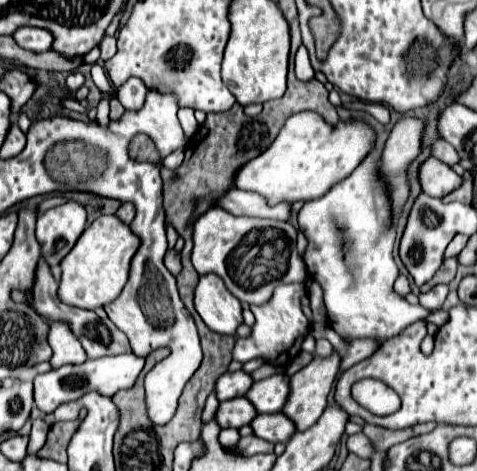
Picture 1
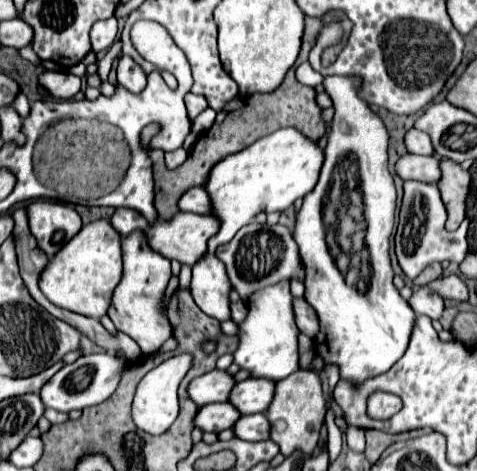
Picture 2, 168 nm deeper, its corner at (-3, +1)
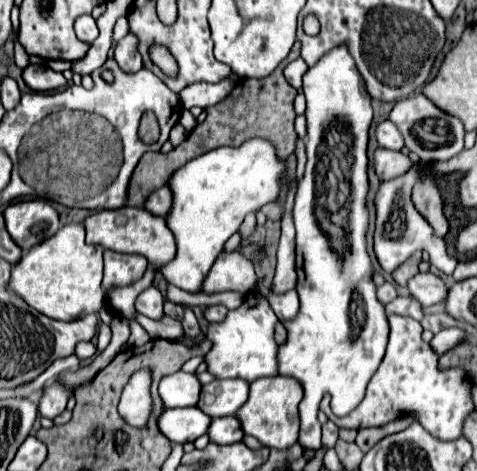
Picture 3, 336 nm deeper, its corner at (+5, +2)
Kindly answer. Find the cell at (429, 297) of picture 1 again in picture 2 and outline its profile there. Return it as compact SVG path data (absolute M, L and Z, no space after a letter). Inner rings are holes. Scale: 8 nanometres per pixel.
M426 286L414 290L414 294L412 294L412 298L408 300L408 304L410 304L410 308L412 308L416 314L426 314L426 316L430 316L432 320L438 320L438 318L442 316L442 310L444 310L442 298L440 298L436 292L432 292L430 288L426 288Z

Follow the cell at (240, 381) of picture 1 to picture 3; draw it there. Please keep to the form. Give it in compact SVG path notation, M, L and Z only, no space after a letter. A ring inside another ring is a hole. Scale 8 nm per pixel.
M172 373L160 381L158 387L166 407L192 407L200 401L202 383L196 373Z

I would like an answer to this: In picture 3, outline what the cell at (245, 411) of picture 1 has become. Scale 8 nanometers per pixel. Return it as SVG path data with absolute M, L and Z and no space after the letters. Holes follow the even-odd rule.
M198 407L188 409L166 409L160 417L160 431L172 443L196 441L200 435L208 433L212 417L208 417Z

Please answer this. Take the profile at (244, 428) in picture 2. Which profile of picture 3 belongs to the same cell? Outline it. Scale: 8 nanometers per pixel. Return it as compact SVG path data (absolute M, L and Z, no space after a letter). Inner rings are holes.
M216 417L216 419L212 419L208 437L212 443L218 443L218 445L240 443L244 439L242 423L236 421L236 417Z

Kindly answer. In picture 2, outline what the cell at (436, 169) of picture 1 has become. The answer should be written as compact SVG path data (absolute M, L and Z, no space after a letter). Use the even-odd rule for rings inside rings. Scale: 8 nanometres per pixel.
M404 154L396 162L396 174L402 180L420 180L432 184L440 178L440 162L434 156Z

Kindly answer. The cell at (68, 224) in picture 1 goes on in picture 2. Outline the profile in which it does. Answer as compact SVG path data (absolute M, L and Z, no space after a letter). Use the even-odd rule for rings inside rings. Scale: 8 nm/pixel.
M36 200L26 206L26 214L30 232L48 258L82 228L78 212L56 200Z

